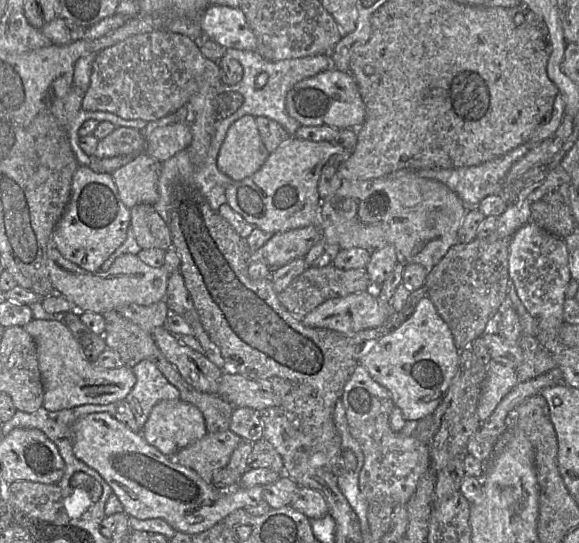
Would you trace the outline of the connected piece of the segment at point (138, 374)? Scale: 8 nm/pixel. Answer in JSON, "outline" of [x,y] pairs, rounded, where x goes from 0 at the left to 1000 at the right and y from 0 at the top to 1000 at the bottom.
{"outline":[[[257,663],[240,667],[228,683],[235,705],[216,737],[225,744],[235,777],[245,792],[263,751],[280,737],[309,737],[311,722]]]}

